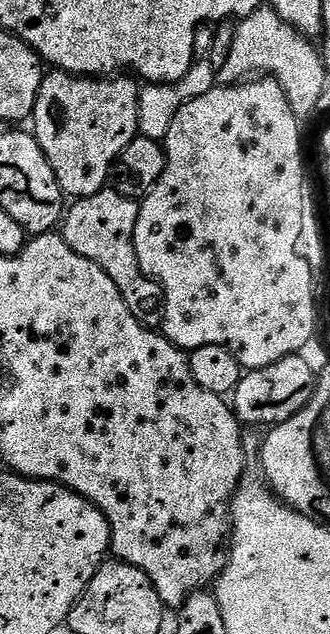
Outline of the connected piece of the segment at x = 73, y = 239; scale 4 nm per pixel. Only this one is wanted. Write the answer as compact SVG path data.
M105 188L93 196L70 203L61 222L61 233L69 248L77 252L77 256L93 260L93 264L97 264L97 268L101 268L101 272L105 272L105 276L117 284L117 292L121 292L125 304L129 304L129 312L137 316L142 326L149 330L159 330L165 316L163 288L148 278L137 260L135 229L138 215L139 202L134 197L115 188Z

